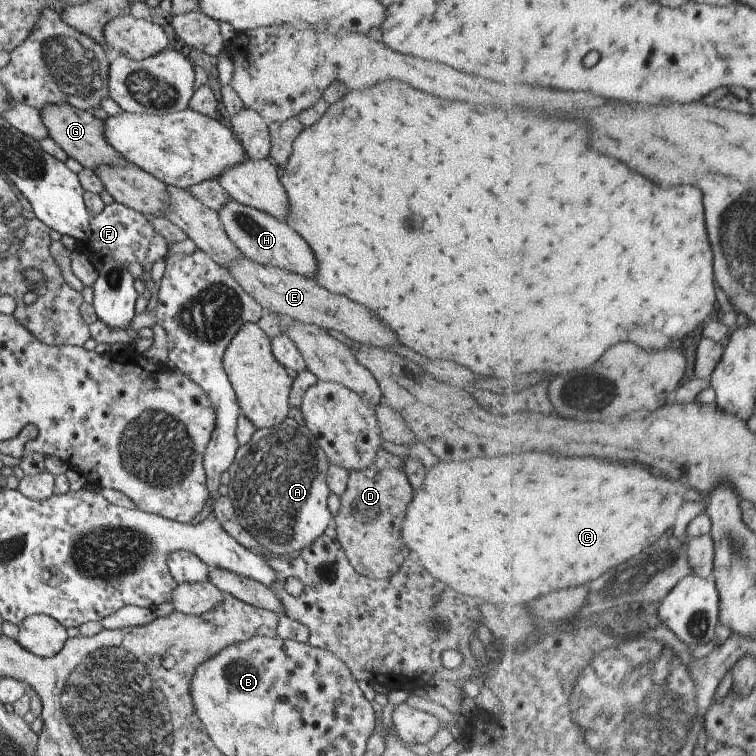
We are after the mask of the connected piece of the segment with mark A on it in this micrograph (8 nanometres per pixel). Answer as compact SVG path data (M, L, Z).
M307 370L299 371L292 381L290 393L287 397L289 416L279 424L269 428L257 429L251 438L239 446L235 451L233 462L228 466L230 481L227 486L227 496L235 509L234 519L271 554L279 556L292 556L310 545L317 537L323 534L327 524L333 521L333 516L327 509L327 496L329 496L326 483L327 457L323 454L316 438L298 418L298 409L302 403L303 393L309 385L316 381L315 376Z

